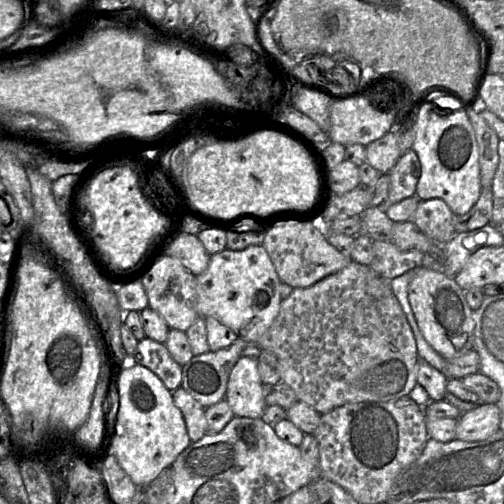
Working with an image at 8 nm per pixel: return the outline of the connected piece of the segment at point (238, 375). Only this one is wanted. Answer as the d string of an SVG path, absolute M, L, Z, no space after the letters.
M243 356L229 375L225 399L235 417L262 418L266 410L257 366L257 359Z

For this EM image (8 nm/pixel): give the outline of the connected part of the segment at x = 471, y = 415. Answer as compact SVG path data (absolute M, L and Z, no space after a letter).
M482 404L461 413L457 419L455 440L478 442L500 430L501 412L496 404Z

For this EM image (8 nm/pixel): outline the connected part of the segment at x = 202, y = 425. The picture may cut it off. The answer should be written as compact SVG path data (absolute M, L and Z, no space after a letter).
M179 386L172 392L174 405L183 414L187 433L192 443L202 439L208 433L205 409L186 390Z

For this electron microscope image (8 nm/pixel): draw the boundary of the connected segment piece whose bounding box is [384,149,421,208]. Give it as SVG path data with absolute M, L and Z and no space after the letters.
M412 149L407 150L388 173L390 185L384 207L388 208L403 199L414 196L420 172L421 165L417 154Z

